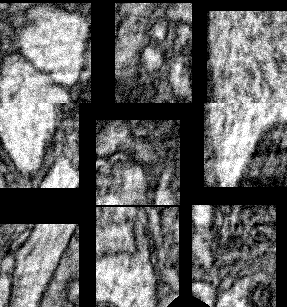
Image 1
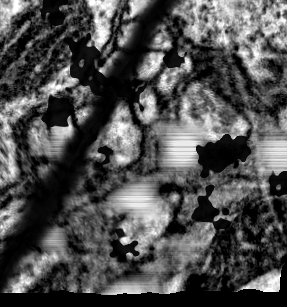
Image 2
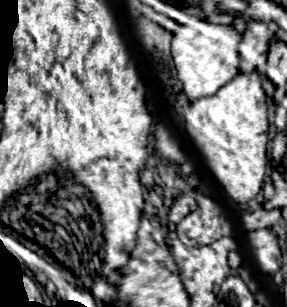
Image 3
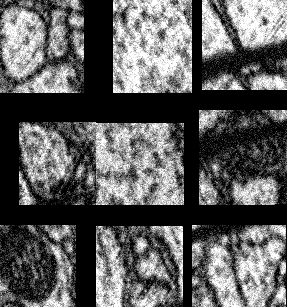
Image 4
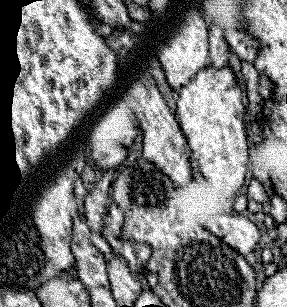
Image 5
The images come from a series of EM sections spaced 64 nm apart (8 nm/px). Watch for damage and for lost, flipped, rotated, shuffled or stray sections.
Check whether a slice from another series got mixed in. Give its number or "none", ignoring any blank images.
2

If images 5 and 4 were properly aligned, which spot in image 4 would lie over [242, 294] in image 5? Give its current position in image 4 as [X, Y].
[59, 281]

